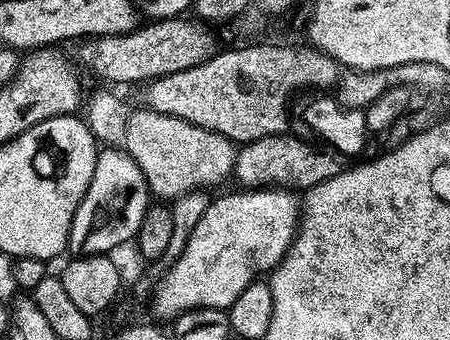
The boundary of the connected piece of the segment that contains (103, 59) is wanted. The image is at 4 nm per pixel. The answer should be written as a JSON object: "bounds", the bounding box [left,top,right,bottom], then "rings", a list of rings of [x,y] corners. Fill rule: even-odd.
{"bounds":[77,17,215,85],"rings":[[[189,17],[159,19],[146,22],[138,26],[137,30],[129,31],[125,35],[98,35],[90,38],[78,46],[82,47],[78,49],[77,55],[87,70],[94,71],[99,78],[109,82],[106,84],[144,85],[150,79],[179,73],[183,69],[191,69],[205,62],[215,51],[208,30],[210,31],[208,26]]]}

